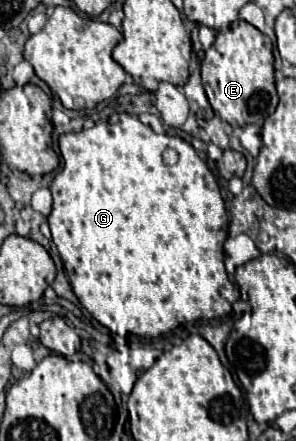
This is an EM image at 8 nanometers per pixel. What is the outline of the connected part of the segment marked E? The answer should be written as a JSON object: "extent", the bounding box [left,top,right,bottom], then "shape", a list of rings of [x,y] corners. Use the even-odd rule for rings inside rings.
{"extent":[201,21,277,125],"shape":[[[239,21],[217,33],[215,43],[205,51],[201,77],[207,99],[215,113],[229,125],[261,125],[277,107],[277,91],[273,79],[273,45],[247,21]]]}

